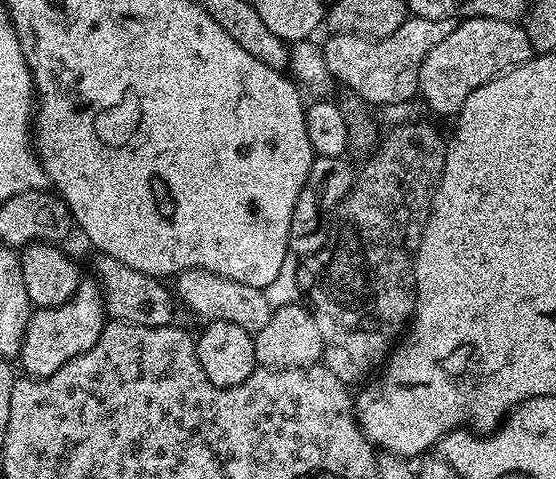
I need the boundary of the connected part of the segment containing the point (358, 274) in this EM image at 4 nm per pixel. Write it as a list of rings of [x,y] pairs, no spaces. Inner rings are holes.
[[[423,122],[399,126],[388,138],[386,135],[374,154],[358,167],[350,192],[337,207],[326,246],[308,261],[311,262],[308,266],[306,263],[306,273],[307,270],[311,273],[309,309],[317,320],[323,345],[321,362],[337,380],[362,383],[362,378],[374,366],[384,365],[393,343],[408,329],[411,315],[415,313],[415,259],[423,229],[427,227],[427,217],[431,215],[431,199],[443,174],[446,155],[445,138]]]

